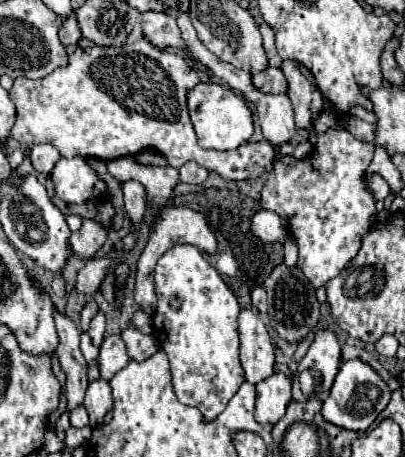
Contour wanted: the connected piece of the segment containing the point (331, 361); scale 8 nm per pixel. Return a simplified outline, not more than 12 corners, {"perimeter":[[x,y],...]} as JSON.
{"perimeter":[[320,330],[306,356],[302,370],[320,372],[320,388],[328,390],[340,368],[340,342],[336,332]]}

